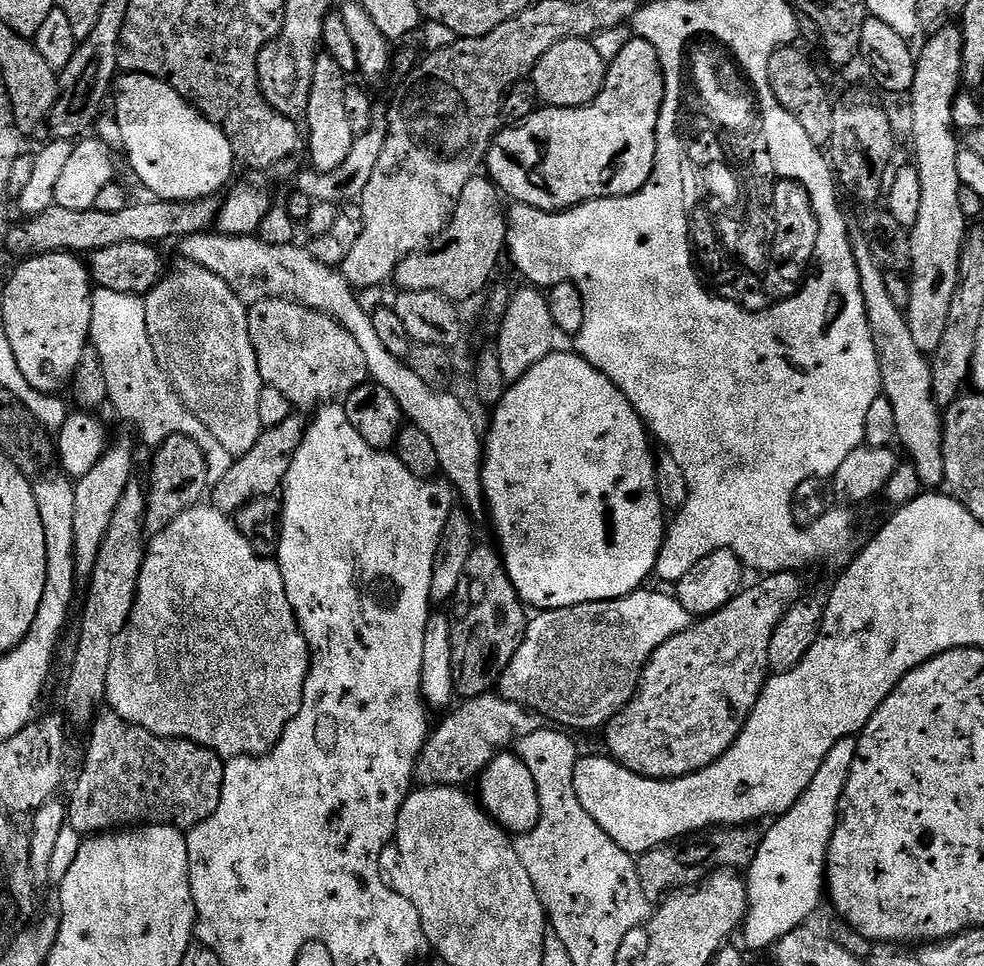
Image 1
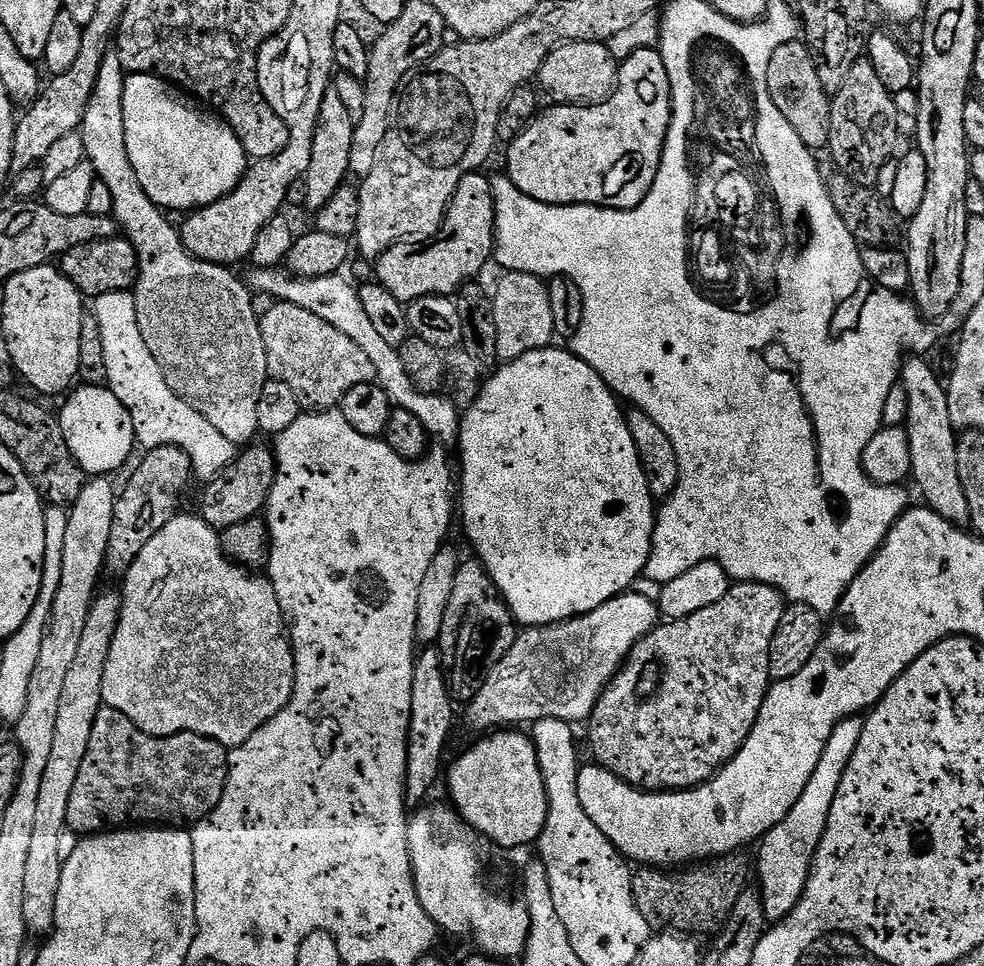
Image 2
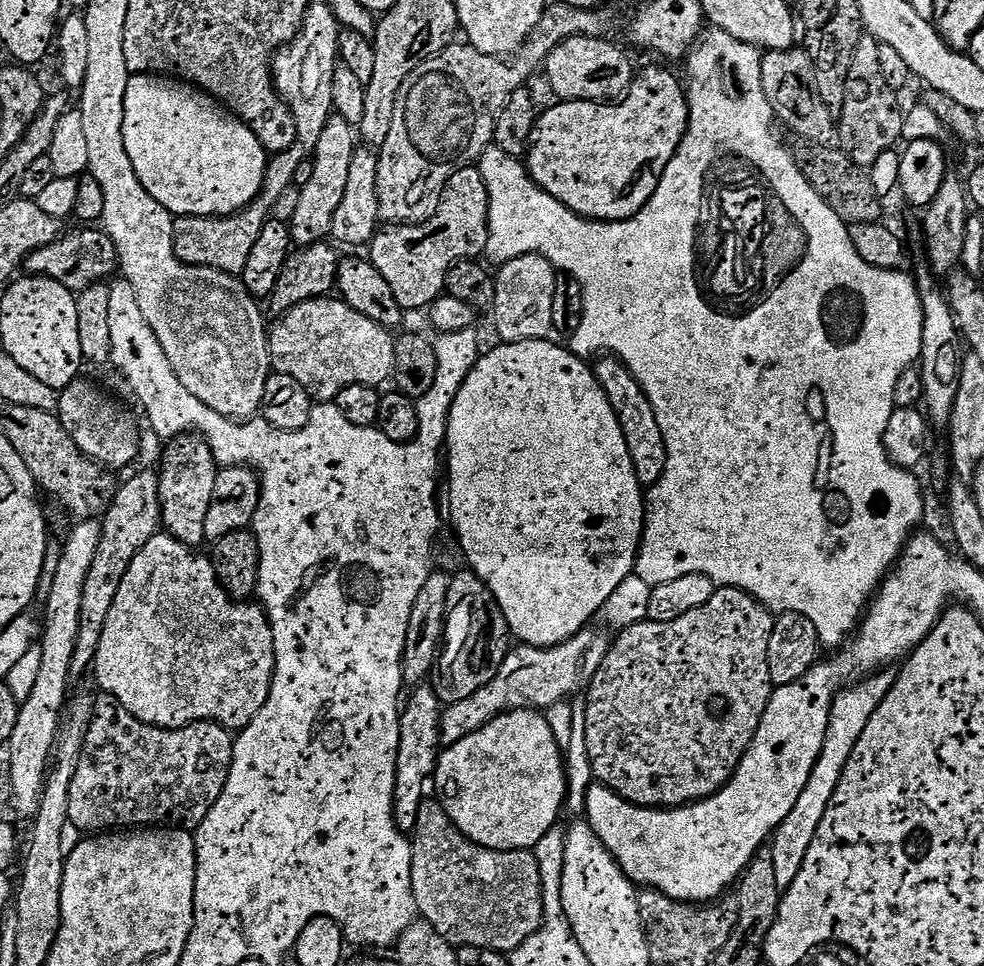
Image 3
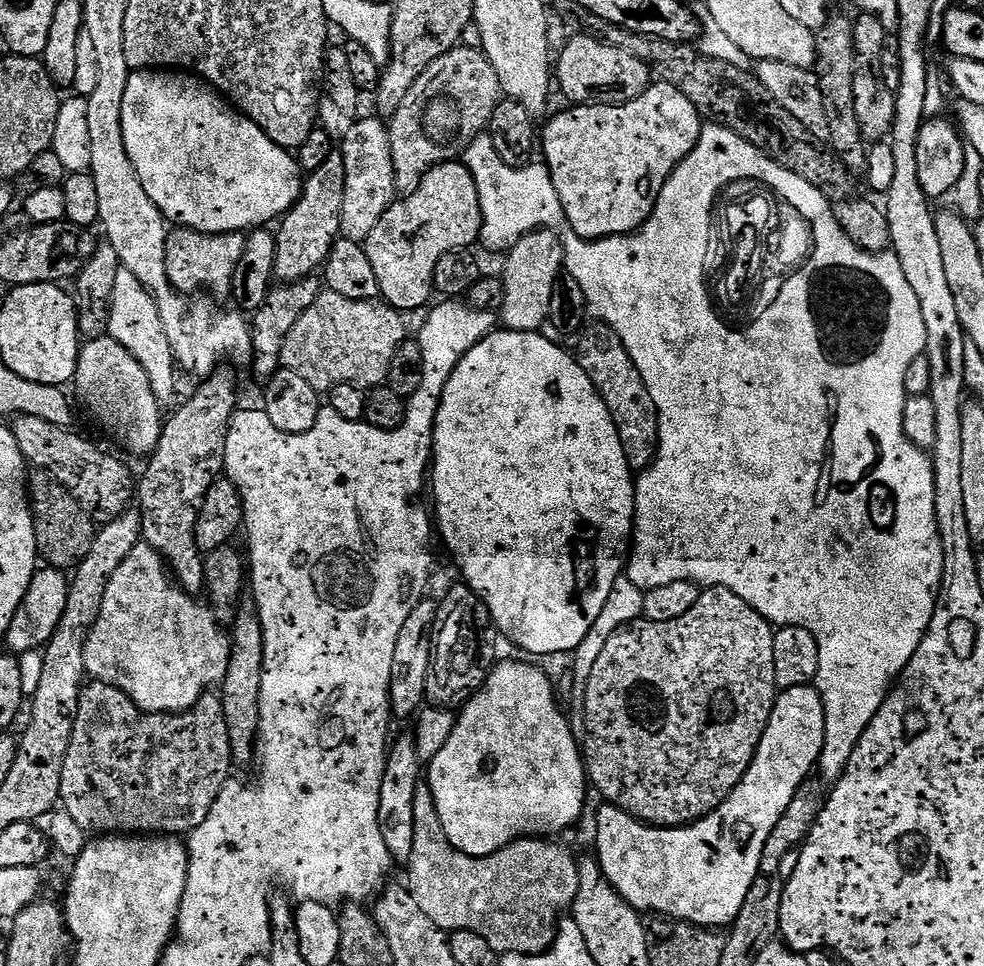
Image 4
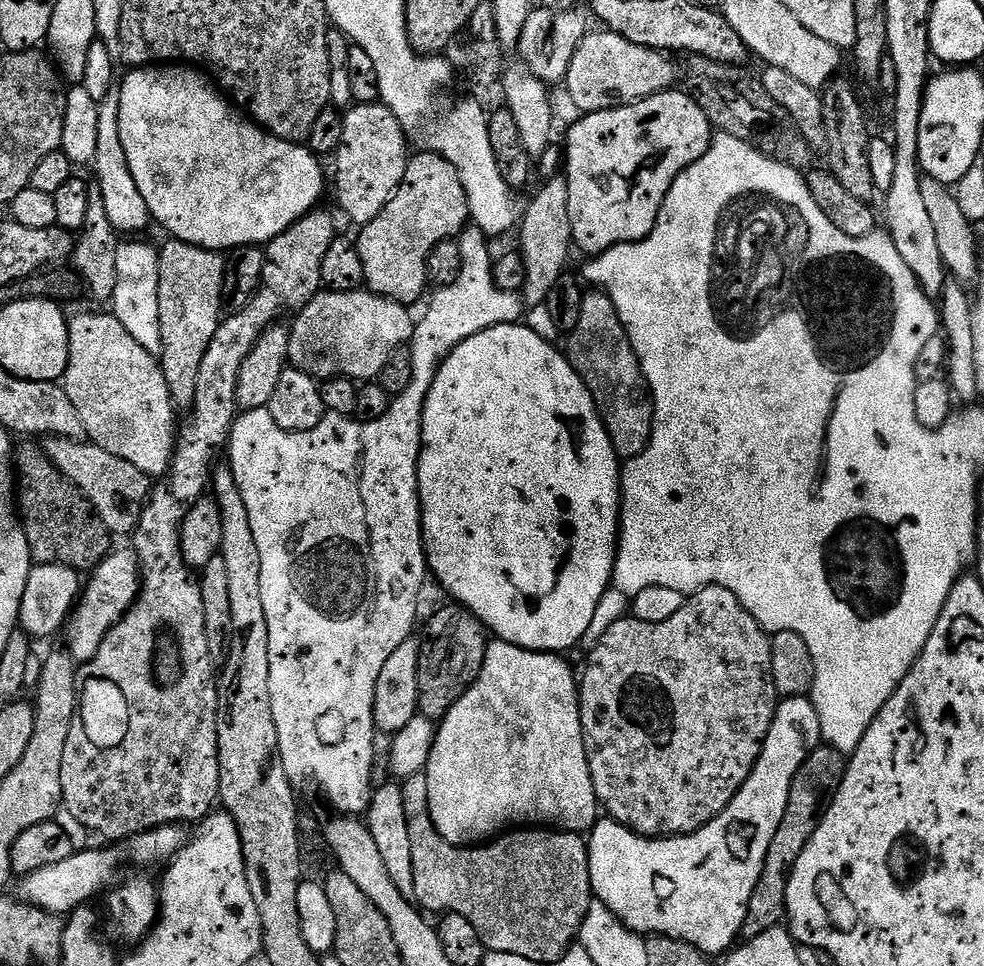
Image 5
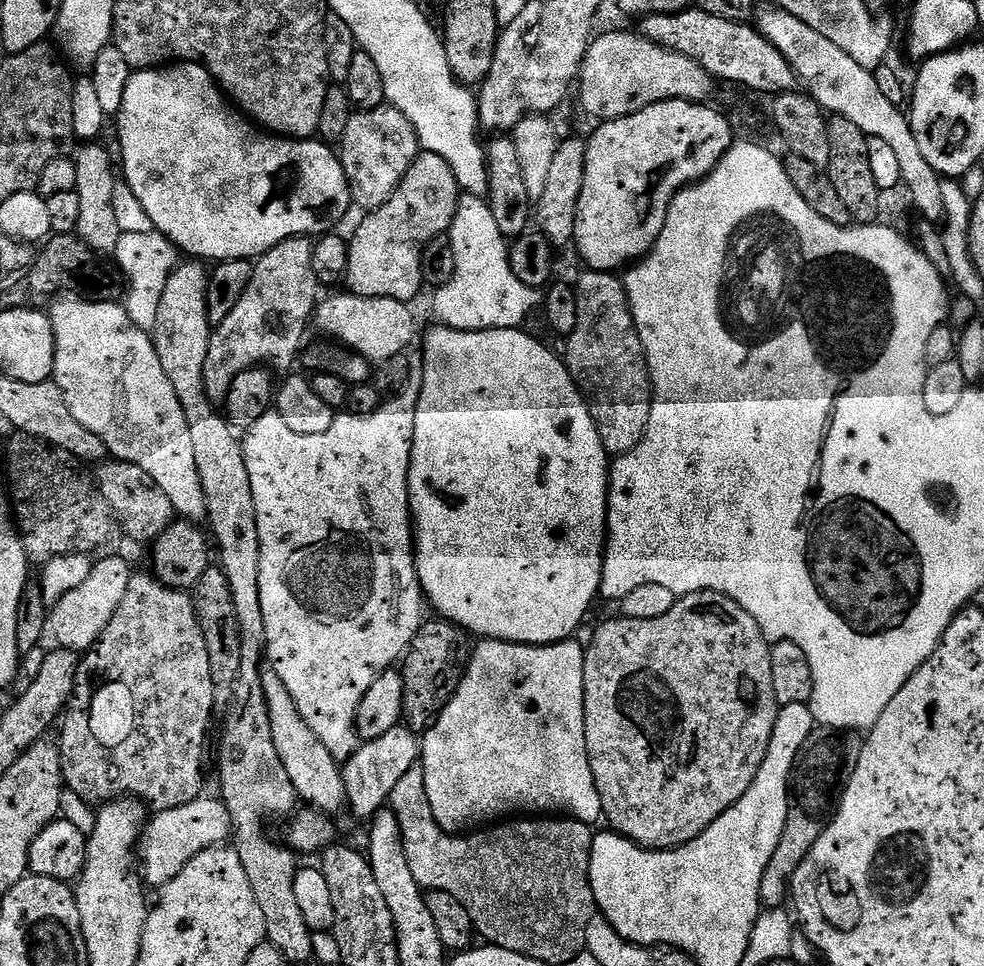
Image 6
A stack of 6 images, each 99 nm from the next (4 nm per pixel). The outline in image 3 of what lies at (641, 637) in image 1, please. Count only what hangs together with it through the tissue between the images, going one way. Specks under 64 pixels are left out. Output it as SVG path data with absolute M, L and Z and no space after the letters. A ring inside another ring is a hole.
M596 627L583 628L553 648L513 647L502 662L498 674L494 674L494 678L486 682L478 694L470 694L470 698L449 704L441 711L441 749L454 746L454 742L462 742L462 738L474 734L474 730L486 726L504 712L513 712L516 708L543 710L555 704L563 704L569 698L579 697L592 683L610 647L609 633L603 627Z

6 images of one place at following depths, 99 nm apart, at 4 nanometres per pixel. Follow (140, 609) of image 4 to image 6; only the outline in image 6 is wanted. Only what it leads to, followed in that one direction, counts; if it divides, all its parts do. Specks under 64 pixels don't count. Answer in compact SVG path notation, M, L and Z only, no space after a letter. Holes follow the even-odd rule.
M117 554L97 559L90 578L51 607L50 636L60 643L57 645L61 649L84 654L100 641L102 630L106 630L110 618L114 618L114 610L118 610L122 597L126 595L134 571L133 565L128 565L122 557Z

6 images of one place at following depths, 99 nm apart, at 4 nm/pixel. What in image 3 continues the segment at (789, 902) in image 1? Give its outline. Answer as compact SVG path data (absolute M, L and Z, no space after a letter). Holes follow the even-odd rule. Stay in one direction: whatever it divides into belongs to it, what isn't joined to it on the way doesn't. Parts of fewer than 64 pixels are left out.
M880 670L859 681L851 690L840 692L833 700L830 722L826 726L826 742L822 742L822 754L818 754L818 762L814 762L814 770L810 770L810 782L806 782L806 790L798 794L794 810L786 814L786 818L770 837L774 878L782 890L789 888L794 878L798 878L798 870L802 870L802 862L806 862L806 850L810 850L810 842L814 842L814 834L818 834L818 822L822 822L826 806L830 806L834 790L838 790L842 770L846 770L846 762L850 762L850 754L854 754L854 746L858 746L862 730L866 730L870 718L874 718L874 710L882 706L882 698L890 694L895 681L895 671Z

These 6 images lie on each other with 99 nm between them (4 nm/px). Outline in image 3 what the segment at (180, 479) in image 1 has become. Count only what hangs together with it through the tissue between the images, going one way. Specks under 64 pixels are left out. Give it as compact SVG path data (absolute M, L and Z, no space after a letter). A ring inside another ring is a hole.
M136 472L128 481L121 483L116 490L116 497L105 510L100 520L98 550L94 553L94 562L90 565L90 574L86 574L86 586L82 589L82 610L78 617L78 640L72 658L72 675L79 678L84 671L93 667L98 642L102 638L102 626L106 626L106 614L114 606L118 586L130 570L130 562L161 531L160 499L158 498L159 475L152 472Z

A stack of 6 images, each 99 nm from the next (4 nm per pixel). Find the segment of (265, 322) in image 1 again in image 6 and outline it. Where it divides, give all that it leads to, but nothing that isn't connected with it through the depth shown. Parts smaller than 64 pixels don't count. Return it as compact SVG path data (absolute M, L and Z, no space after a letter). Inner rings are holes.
M342 292L317 305L314 322L326 334L344 342L345 347L364 356L369 362L380 363L386 358L403 355L416 336L416 320L405 301L385 296L366 298Z

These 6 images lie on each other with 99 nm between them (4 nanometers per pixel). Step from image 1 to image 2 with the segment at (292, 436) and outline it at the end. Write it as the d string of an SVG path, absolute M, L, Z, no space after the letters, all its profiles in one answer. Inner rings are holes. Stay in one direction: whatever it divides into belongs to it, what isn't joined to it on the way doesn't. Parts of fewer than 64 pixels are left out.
M248 446L233 459L226 470L207 481L204 497L200 500L199 515L212 528L223 530L260 516L265 511L268 495L276 481L276 453L271 447Z

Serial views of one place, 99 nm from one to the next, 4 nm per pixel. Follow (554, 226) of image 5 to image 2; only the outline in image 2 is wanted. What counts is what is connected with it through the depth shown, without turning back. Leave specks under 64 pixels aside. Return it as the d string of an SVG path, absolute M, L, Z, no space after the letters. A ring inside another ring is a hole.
M504 272L501 275L500 285L494 289L494 321L498 328L498 356L501 361L517 360L522 354L530 354L539 348L549 347L553 343L556 331L554 330L554 310L550 310L550 294L547 283L541 277L525 272Z

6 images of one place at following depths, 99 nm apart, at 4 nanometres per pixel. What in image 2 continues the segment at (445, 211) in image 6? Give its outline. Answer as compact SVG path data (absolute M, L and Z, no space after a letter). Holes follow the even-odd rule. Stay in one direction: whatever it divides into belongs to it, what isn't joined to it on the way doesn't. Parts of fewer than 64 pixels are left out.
M483 171L471 172L466 174L466 178L462 178L462 182L458 182L458 190L452 203L448 205L448 213L444 216L444 225L440 227L439 236L423 246L416 242L395 244L375 261L375 279L405 306L418 298L452 296L459 293L464 284L475 281L480 276L478 274L487 266L488 260L490 264L496 247L496 199L492 193L492 181L484 175Z

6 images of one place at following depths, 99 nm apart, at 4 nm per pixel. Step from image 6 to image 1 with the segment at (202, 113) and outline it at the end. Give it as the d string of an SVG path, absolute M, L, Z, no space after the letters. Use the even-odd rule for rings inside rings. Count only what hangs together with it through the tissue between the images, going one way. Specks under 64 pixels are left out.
M135 74L121 75L115 81L114 92L114 117L122 130L122 152L128 155L133 174L152 191L153 197L207 200L229 187L237 163L226 134L182 94L153 76Z

